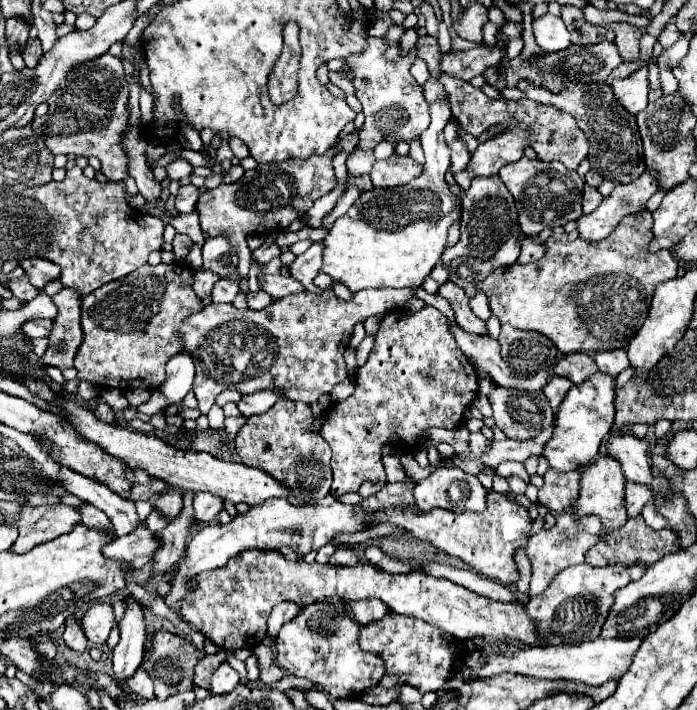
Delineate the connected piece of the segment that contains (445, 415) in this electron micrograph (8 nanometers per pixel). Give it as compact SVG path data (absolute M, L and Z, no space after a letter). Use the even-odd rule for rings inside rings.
M425 305L417 313L409 311L389 311L375 335L375 345L369 353L369 359L363 367L357 369L357 385L353 395L333 405L325 415L325 425L321 427L321 435L333 449L333 495L339 497L343 493L353 493L357 487L367 481L385 483L385 471L381 469L381 449L385 443L405 443L417 445L423 429L427 427L443 427L455 429L461 425L465 407L477 397L479 379L475 367L467 361L461 349L455 343L455 337L449 331L447 319L435 307ZM365 429L391 429L381 437L369 437L365 445Z

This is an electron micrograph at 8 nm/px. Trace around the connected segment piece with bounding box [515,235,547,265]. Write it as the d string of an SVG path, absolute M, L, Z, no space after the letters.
M537 235L525 237L523 243L521 243L521 255L517 257L515 263L521 263L523 265L523 263L537 261L537 259L541 259L545 255L545 251L547 251L547 247L545 247L545 243L537 241Z

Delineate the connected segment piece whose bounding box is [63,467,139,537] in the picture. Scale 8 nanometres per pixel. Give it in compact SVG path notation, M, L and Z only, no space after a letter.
M63 467L63 485L69 493L77 495L81 501L87 501L97 509L101 509L109 517L117 537L129 535L139 527L135 503L115 495L101 483L95 483L93 479L83 479L83 475L71 471L69 467Z

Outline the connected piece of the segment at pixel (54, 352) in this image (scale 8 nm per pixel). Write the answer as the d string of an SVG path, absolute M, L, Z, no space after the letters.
M63 287L57 295L53 295L53 301L59 309L53 329L49 335L49 349L45 351L45 357L41 359L43 365L61 369L65 381L75 379L75 367L73 367L73 355L79 349L79 343L83 341L83 329L81 329L81 295L71 289Z

